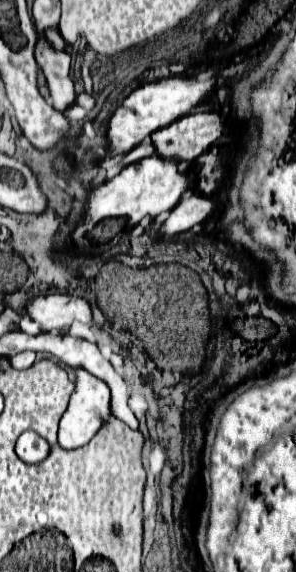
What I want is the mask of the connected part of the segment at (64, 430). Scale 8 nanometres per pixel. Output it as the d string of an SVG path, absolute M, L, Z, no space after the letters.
M77 369L75 377L77 377L75 393L71 395L69 407L59 423L59 445L65 449L75 449L75 447L81 447L87 441L91 441L91 437L99 431L103 421L111 415L111 411L109 411L109 401L111 401L109 387L101 379L93 377L91 373L83 371L83 369Z

